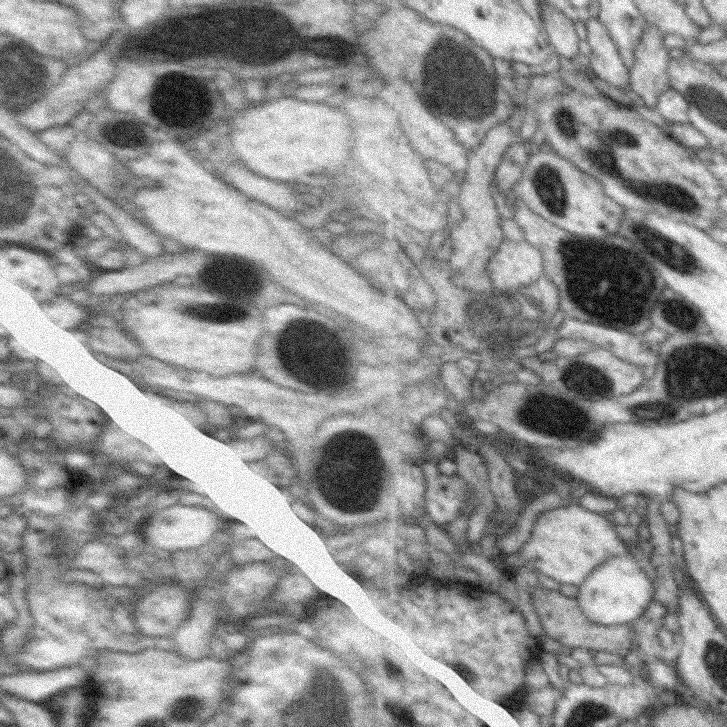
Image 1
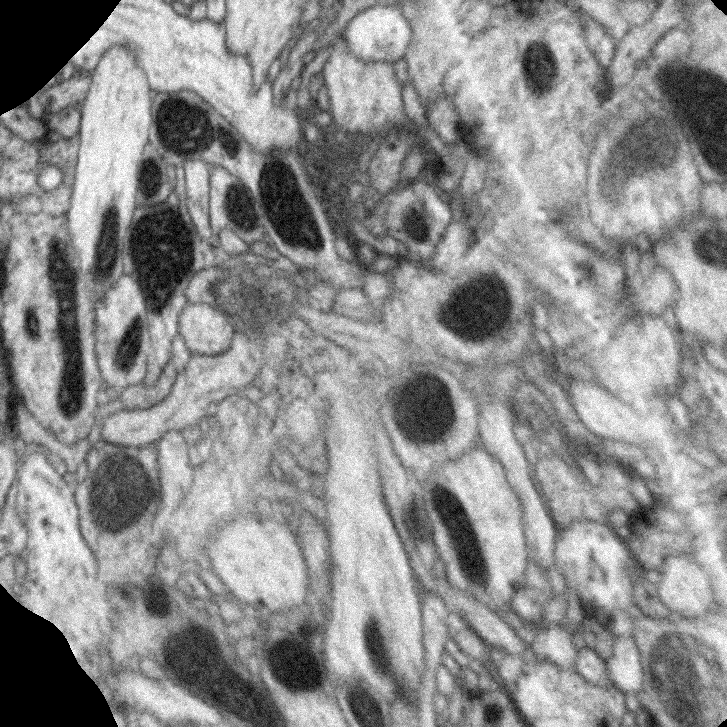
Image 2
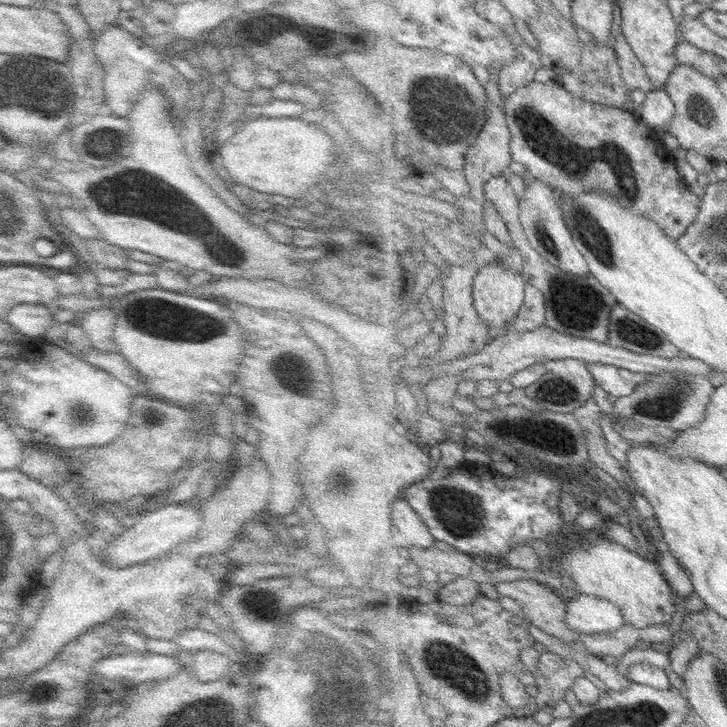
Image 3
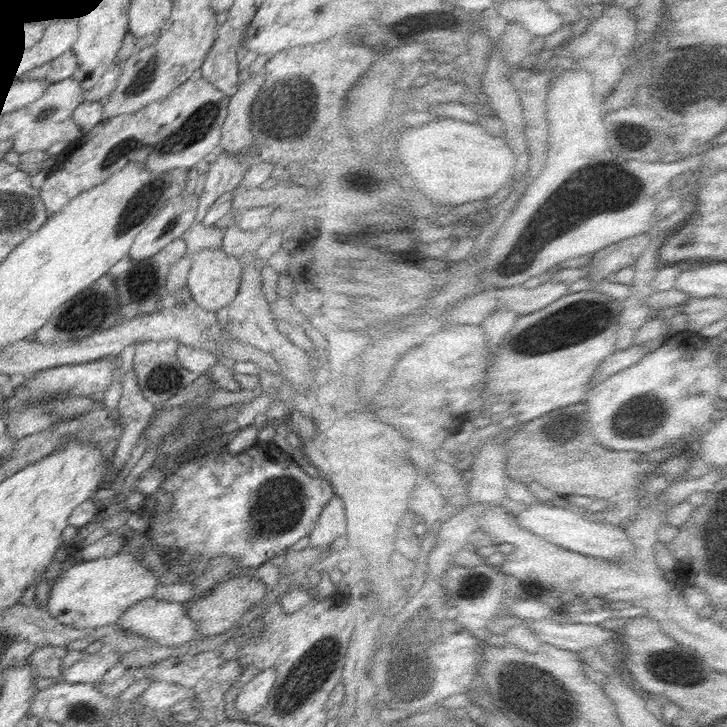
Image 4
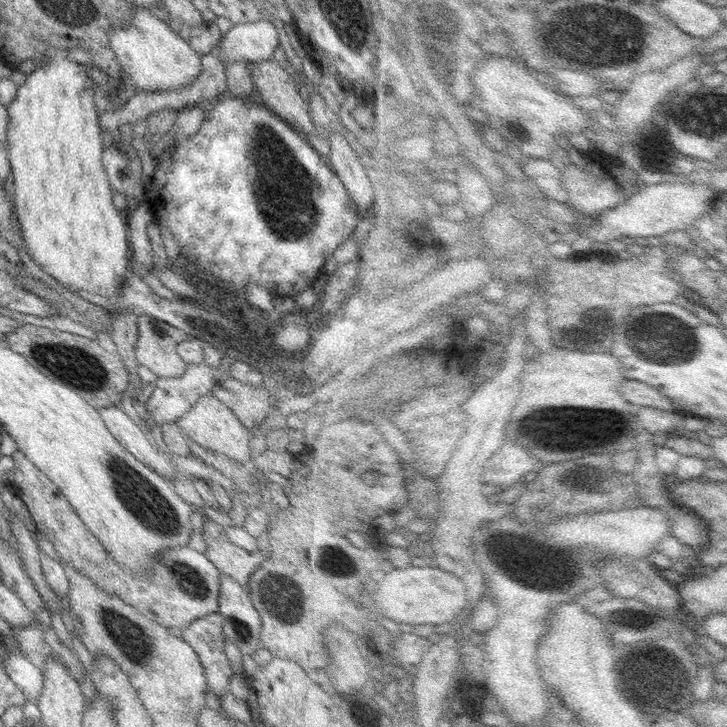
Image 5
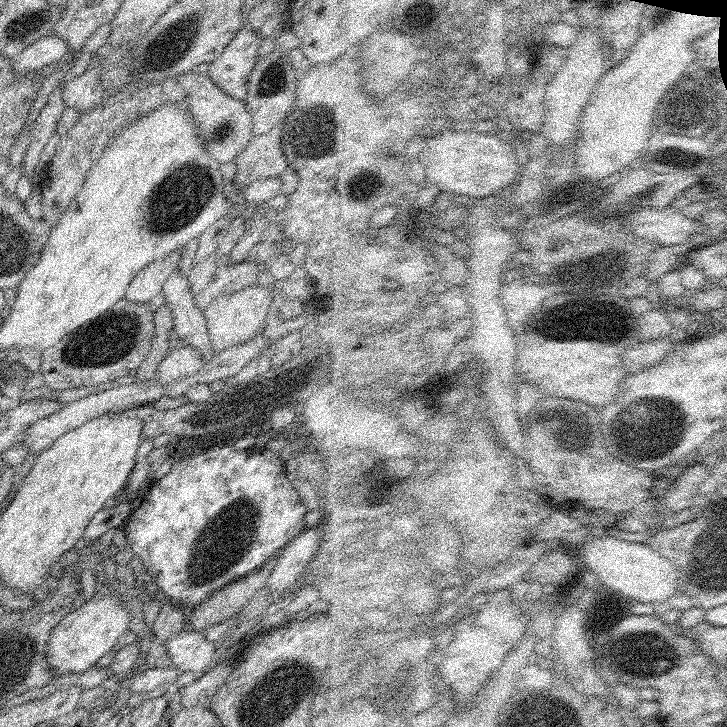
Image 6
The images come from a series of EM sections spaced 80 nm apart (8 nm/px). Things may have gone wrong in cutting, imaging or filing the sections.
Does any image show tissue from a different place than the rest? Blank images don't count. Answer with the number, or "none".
none

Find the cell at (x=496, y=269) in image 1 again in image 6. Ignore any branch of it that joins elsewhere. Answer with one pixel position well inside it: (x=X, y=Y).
(x=233, y=320)

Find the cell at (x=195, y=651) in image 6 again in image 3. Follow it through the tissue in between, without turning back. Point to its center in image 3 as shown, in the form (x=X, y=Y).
(x=588, y=615)

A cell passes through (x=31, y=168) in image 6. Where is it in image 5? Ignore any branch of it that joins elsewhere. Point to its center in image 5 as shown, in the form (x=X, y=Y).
(x=30, y=553)

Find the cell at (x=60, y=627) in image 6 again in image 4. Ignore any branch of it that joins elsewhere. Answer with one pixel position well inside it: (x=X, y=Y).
(x=87, y=595)

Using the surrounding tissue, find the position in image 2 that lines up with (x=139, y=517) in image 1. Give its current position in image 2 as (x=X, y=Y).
(x=617, y=452)

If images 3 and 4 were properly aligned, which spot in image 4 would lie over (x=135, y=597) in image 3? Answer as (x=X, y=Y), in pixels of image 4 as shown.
(x=585, y=577)

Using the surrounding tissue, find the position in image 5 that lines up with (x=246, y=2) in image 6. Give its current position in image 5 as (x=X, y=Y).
(x=214, y=707)

